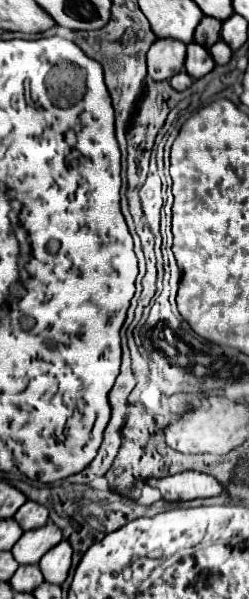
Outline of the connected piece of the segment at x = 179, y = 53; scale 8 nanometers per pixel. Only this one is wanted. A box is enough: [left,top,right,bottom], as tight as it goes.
[148,38,186,80]

